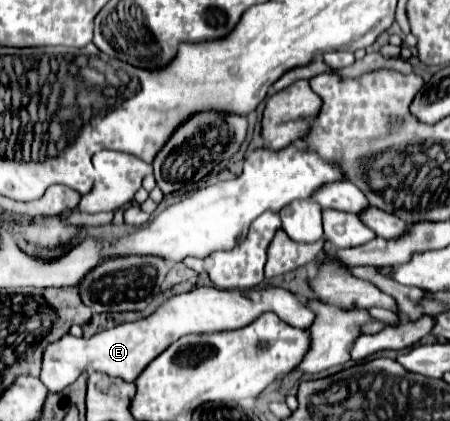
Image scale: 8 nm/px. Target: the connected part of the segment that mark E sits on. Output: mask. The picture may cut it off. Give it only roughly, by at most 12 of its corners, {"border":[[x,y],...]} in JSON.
{"border":[[282,288],[172,296],[138,322],[46,348],[40,382],[84,372],[134,382],[186,334],[244,328],[264,312],[308,330]]}

